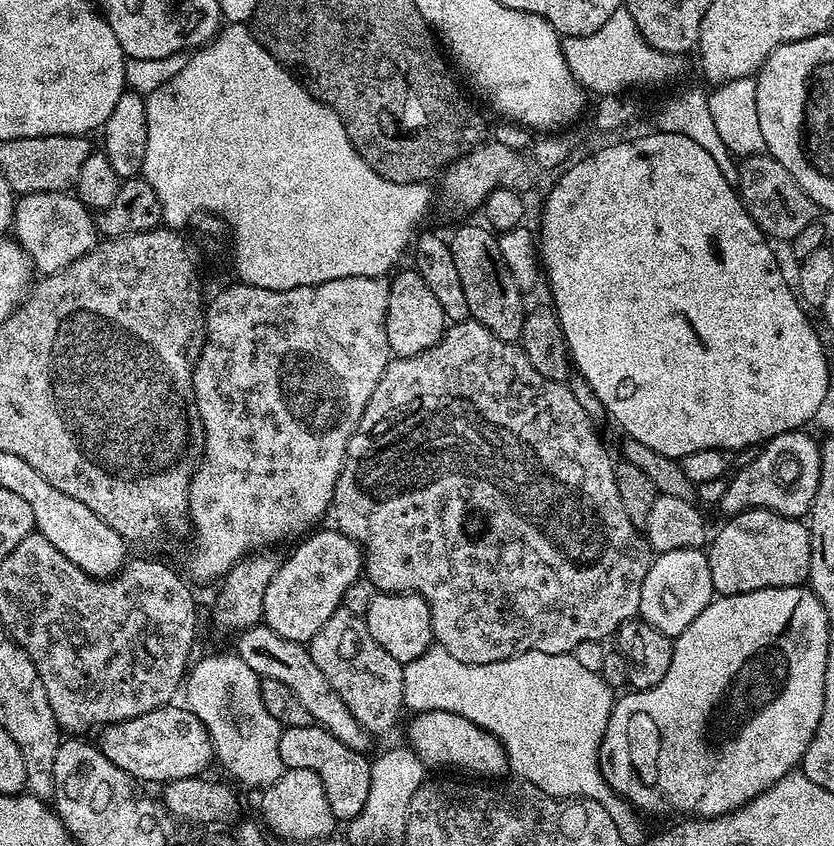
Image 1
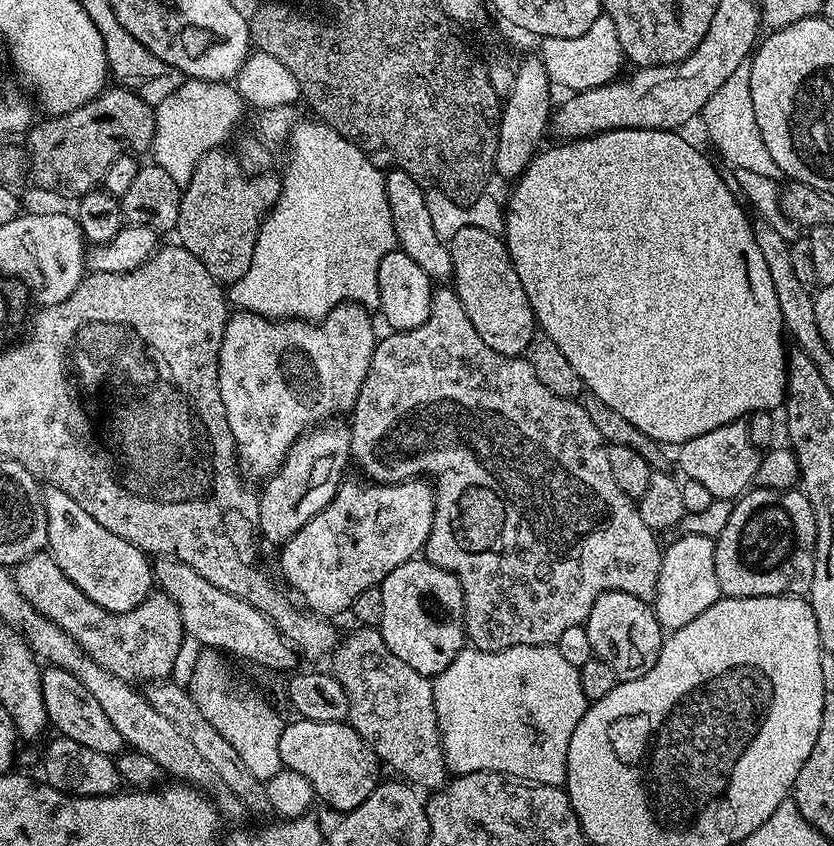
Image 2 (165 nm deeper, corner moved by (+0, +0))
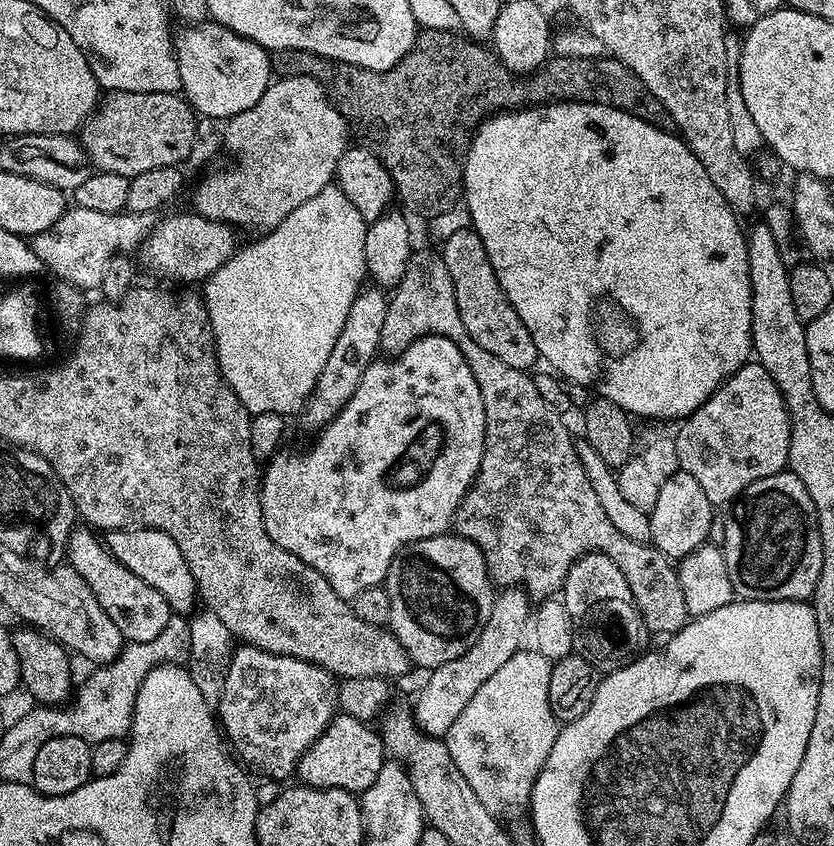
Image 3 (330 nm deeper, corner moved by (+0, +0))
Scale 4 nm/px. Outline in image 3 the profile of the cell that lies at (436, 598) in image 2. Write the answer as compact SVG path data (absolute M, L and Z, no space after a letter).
M459 534L422 538L405 546L392 560L386 587L390 598L387 627L406 650L409 661L423 670L466 654L478 642L494 599L484 551Z

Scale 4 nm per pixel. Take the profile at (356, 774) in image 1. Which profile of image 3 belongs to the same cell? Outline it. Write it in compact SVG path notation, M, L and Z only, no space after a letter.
M343 714L333 715L332 721L322 730L318 739L306 749L296 764L295 775L300 776L299 783L309 788L337 788L353 794L362 794L378 778L378 770L386 763L384 740L371 723Z

